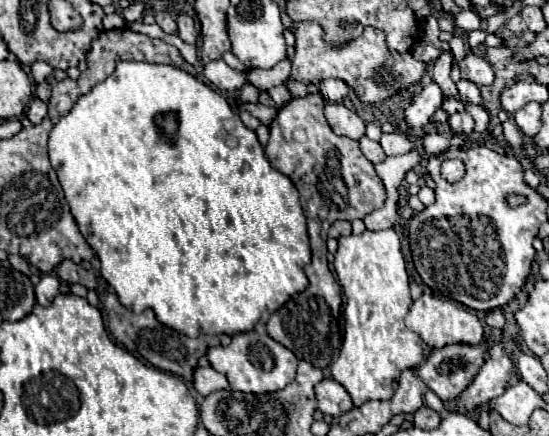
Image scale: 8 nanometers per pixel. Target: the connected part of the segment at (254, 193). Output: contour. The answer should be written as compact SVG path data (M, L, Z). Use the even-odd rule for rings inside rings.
M122 61L116 65L116 71L102 83L94 85L90 93L82 95L76 105L60 117L56 127L50 133L50 161L58 173L70 213L78 223L80 233L88 245L96 251L100 259L100 275L114 287L120 303L134 313L152 309L162 321L162 325L188 335L238 335L254 329L258 323L266 323L272 313L276 313L292 295L302 293L308 287L308 277L304 275L304 266L311 263L311 248L306 231L306 217L300 207L298 191L294 183L274 169L264 155L262 145L256 139L256 133L244 127L240 117L232 111L228 101L192 77L190 73L176 69L172 65L152 65L140 61ZM156 115L170 119L170 137L164 135L164 125L156 125Z

